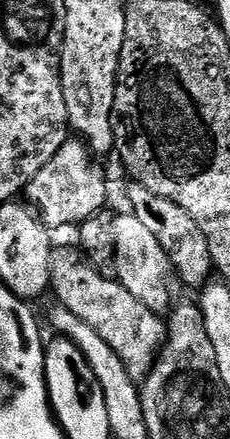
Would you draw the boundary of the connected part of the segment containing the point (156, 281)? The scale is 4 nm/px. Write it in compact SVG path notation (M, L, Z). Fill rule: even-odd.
M131 213L118 214L114 218L113 228L115 229L117 282L123 285L123 289L127 289L127 293L139 297L139 301L143 301L147 309L158 313L168 312L174 302L173 295L169 292L169 282L174 282L175 272L167 253L163 253L163 245L159 245L159 240L145 228L143 221L139 221L139 217Z

